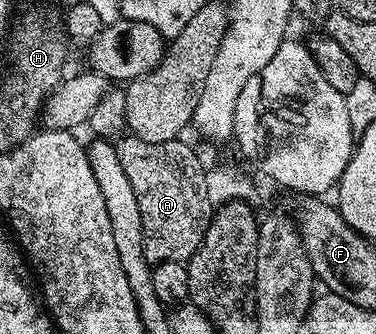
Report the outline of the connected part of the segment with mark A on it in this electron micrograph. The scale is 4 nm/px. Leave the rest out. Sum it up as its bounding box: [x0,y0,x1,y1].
[119,136,215,264]

